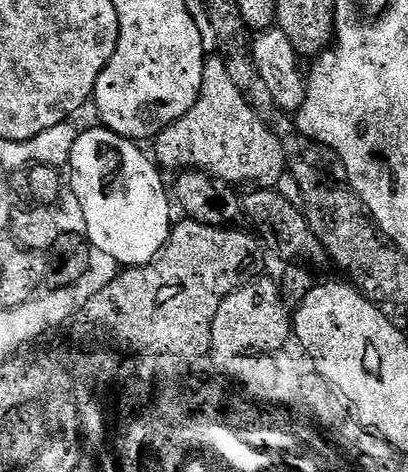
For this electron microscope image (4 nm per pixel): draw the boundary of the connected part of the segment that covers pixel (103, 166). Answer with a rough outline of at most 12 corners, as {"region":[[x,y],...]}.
{"region":[[77,133],[72,194],[93,251],[145,266],[169,187],[133,139]]}

